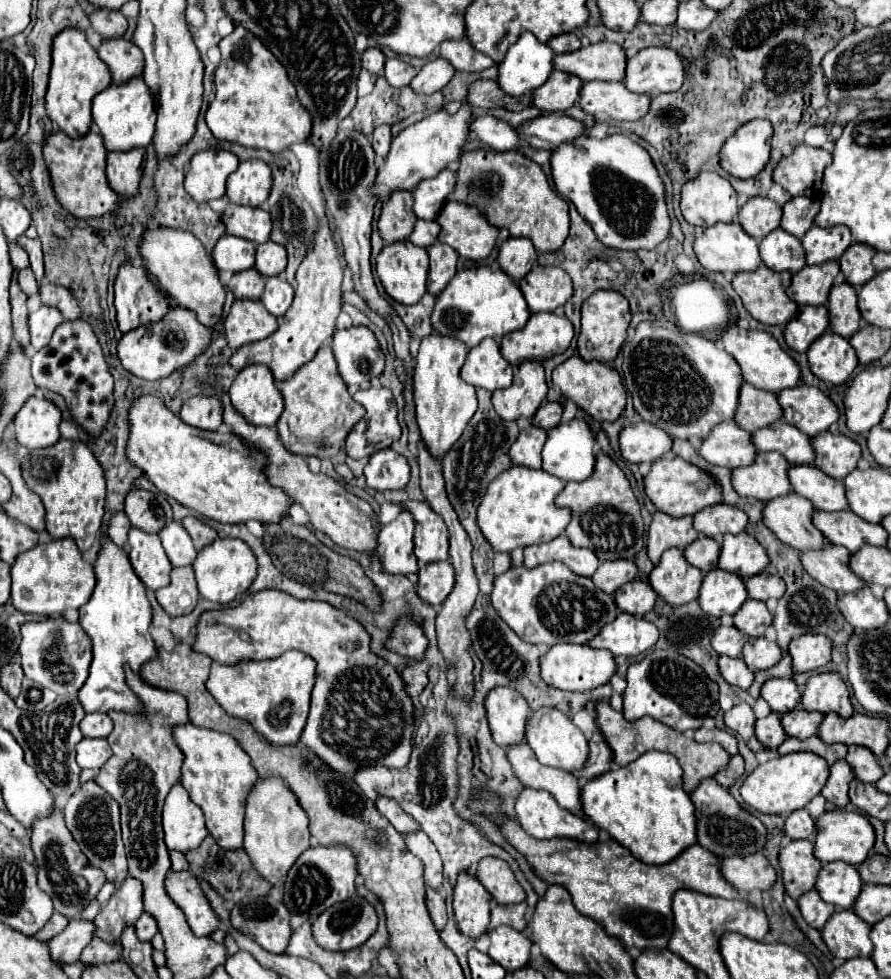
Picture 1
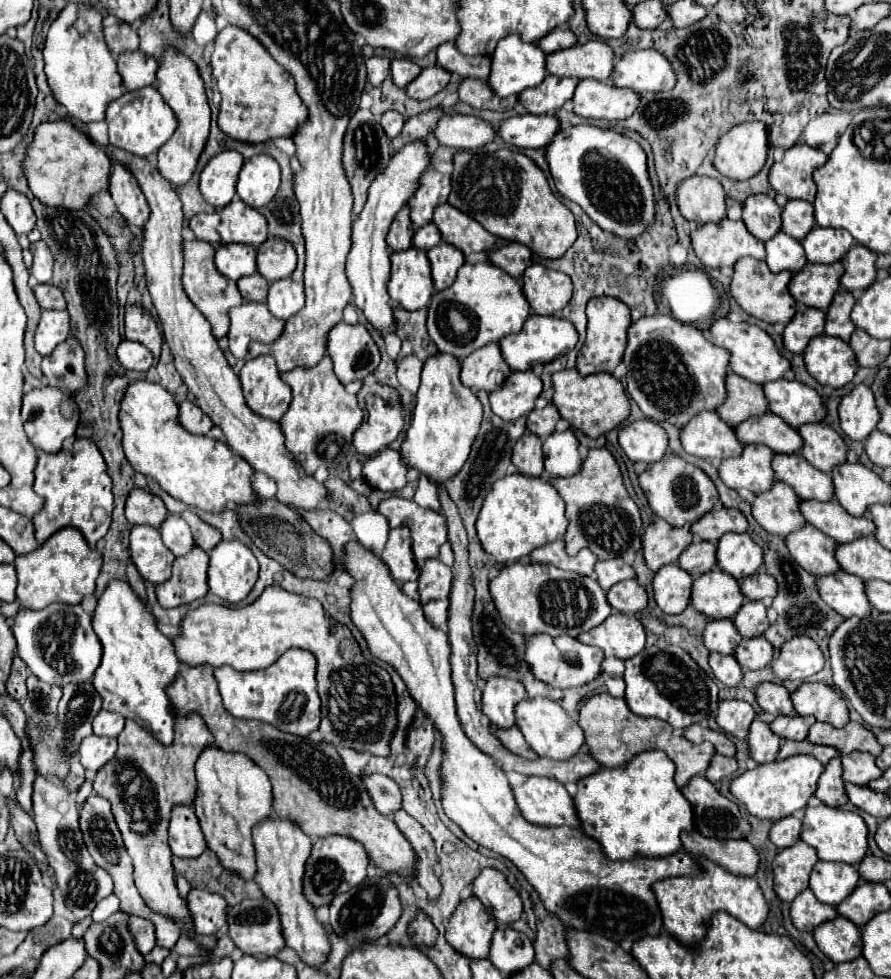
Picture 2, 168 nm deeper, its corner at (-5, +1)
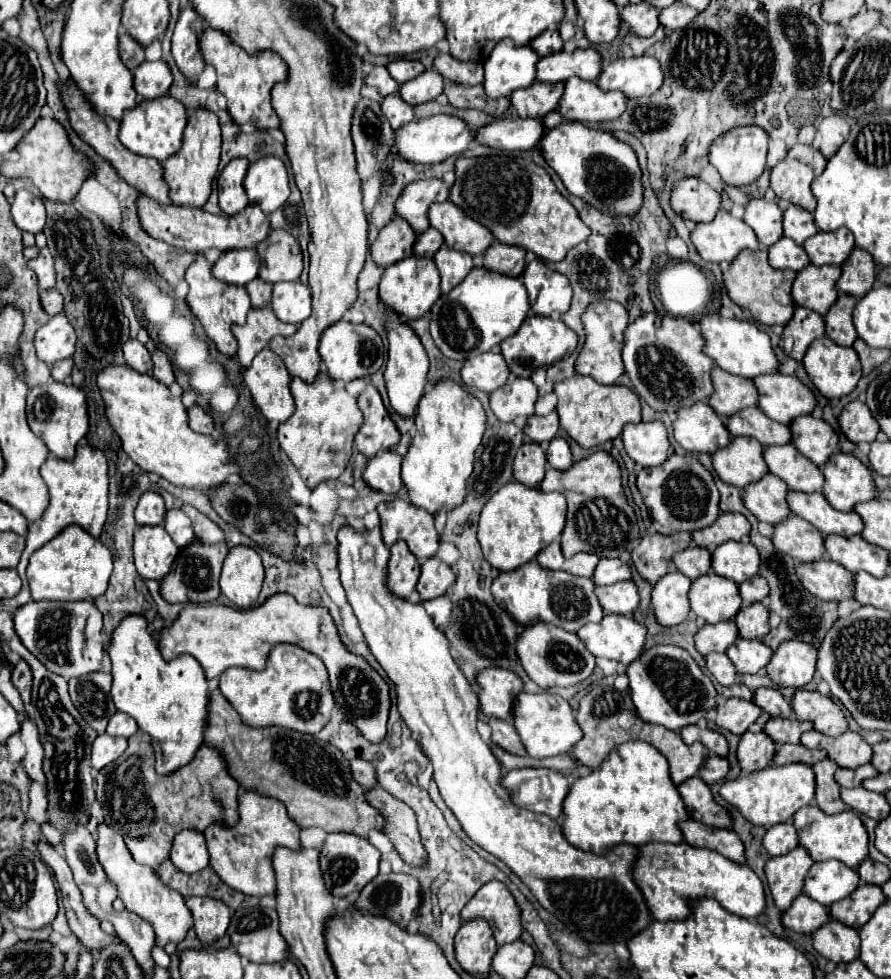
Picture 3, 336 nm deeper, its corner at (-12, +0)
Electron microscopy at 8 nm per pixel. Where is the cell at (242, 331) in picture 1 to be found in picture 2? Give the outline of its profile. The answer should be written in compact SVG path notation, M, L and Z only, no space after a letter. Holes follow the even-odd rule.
M243 302L241 306L229 312L231 328L229 328L229 350L235 358L247 356L247 346L251 340L257 342L275 342L281 334L285 322L273 318L265 304L261 302Z

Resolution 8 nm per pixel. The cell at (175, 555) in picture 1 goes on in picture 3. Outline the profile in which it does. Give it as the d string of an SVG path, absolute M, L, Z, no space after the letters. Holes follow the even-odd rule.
M170 509L166 513L164 529L168 531L168 535L174 539L174 543L178 547L184 547L184 543L190 543L194 539L192 523L190 523L188 515L184 515L184 511L180 511L180 509Z

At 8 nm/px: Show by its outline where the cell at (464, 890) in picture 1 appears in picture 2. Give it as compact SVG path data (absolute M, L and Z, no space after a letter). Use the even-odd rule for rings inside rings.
M469 896L463 900L447 924L447 940L467 958L487 958L491 948L491 936L497 924L489 910L481 906L481 900Z

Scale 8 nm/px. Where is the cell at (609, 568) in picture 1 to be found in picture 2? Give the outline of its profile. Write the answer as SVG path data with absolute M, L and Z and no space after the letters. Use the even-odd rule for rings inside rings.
M621 558L599 560L595 564L595 578L603 590L609 590L613 584L617 584L621 580L635 578L635 570L629 564L625 564Z

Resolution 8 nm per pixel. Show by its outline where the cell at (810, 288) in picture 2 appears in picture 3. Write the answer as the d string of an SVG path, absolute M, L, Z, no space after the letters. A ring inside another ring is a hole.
M808 265L798 271L792 285L792 299L800 307L808 307L820 315L828 313L828 307L838 297L836 279L840 277L840 267L836 265Z

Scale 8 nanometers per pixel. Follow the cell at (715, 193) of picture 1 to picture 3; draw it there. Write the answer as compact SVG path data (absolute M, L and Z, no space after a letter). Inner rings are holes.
M684 177L674 183L670 205L682 219L708 223L720 209L720 193L700 177Z

